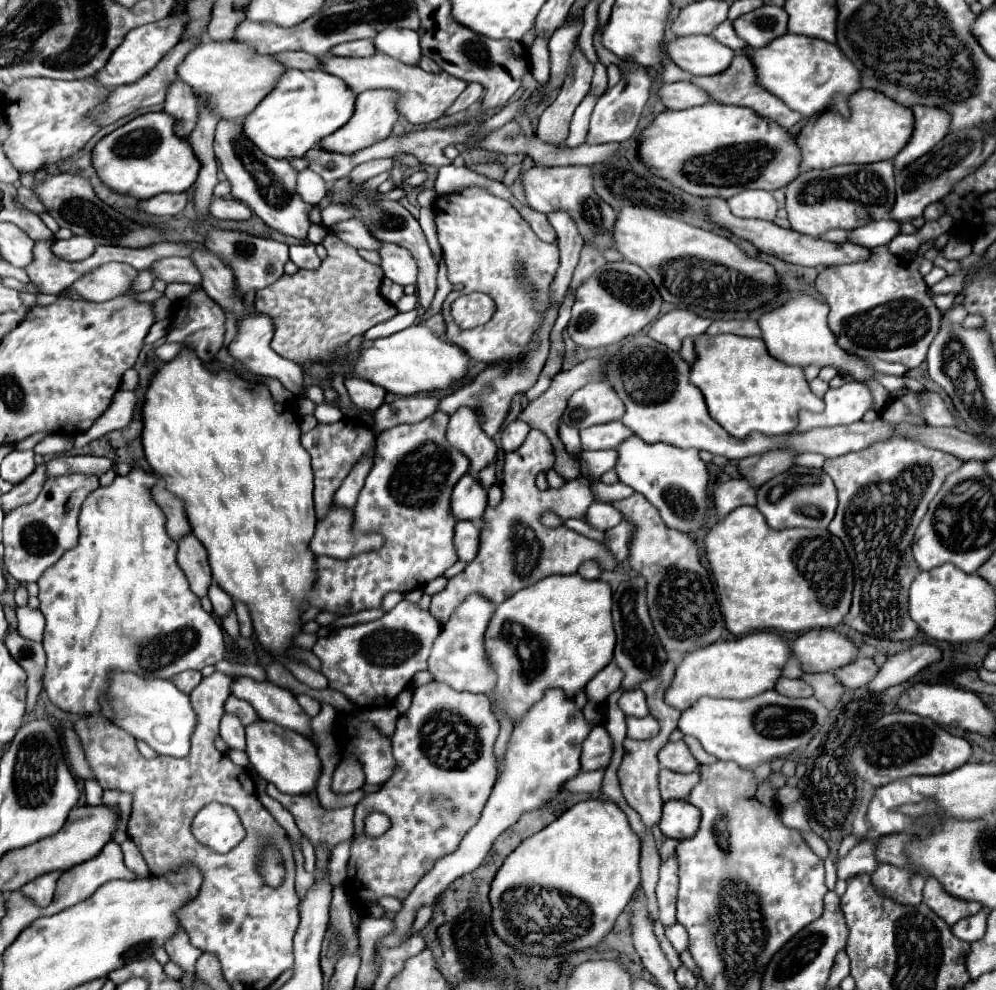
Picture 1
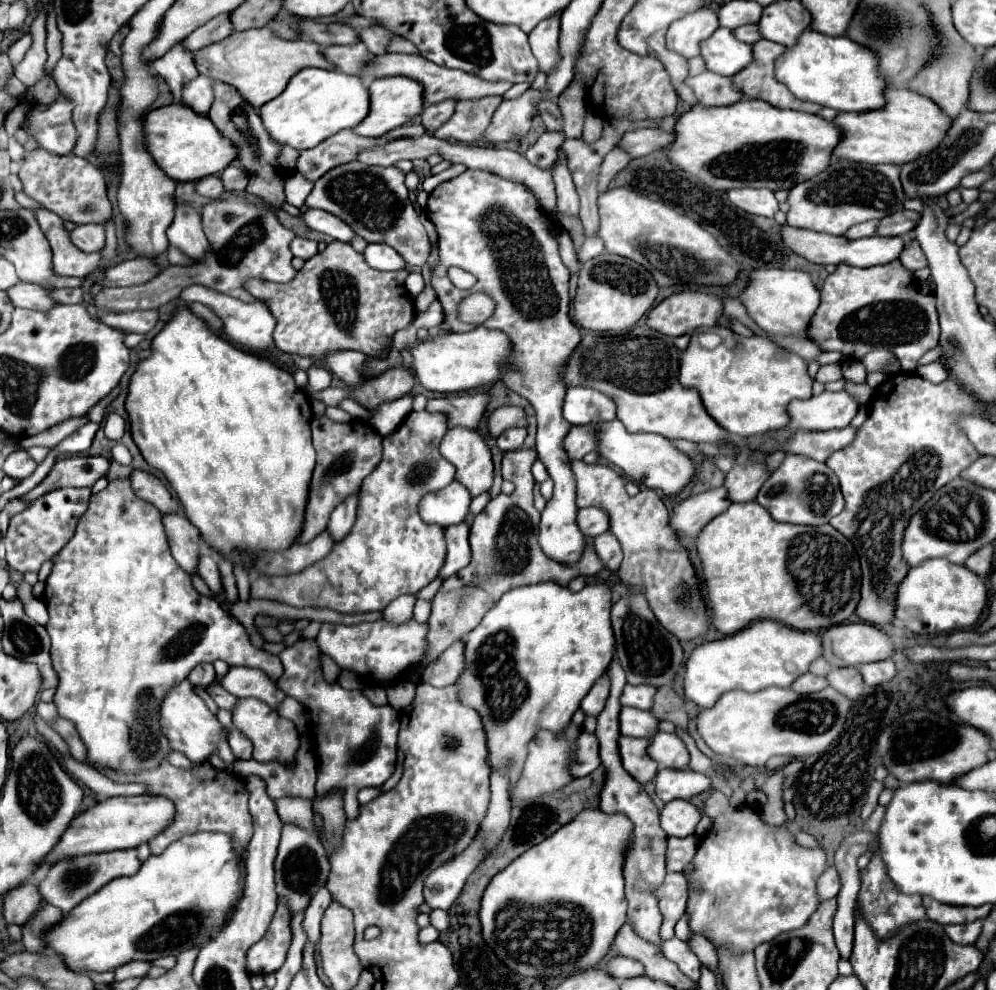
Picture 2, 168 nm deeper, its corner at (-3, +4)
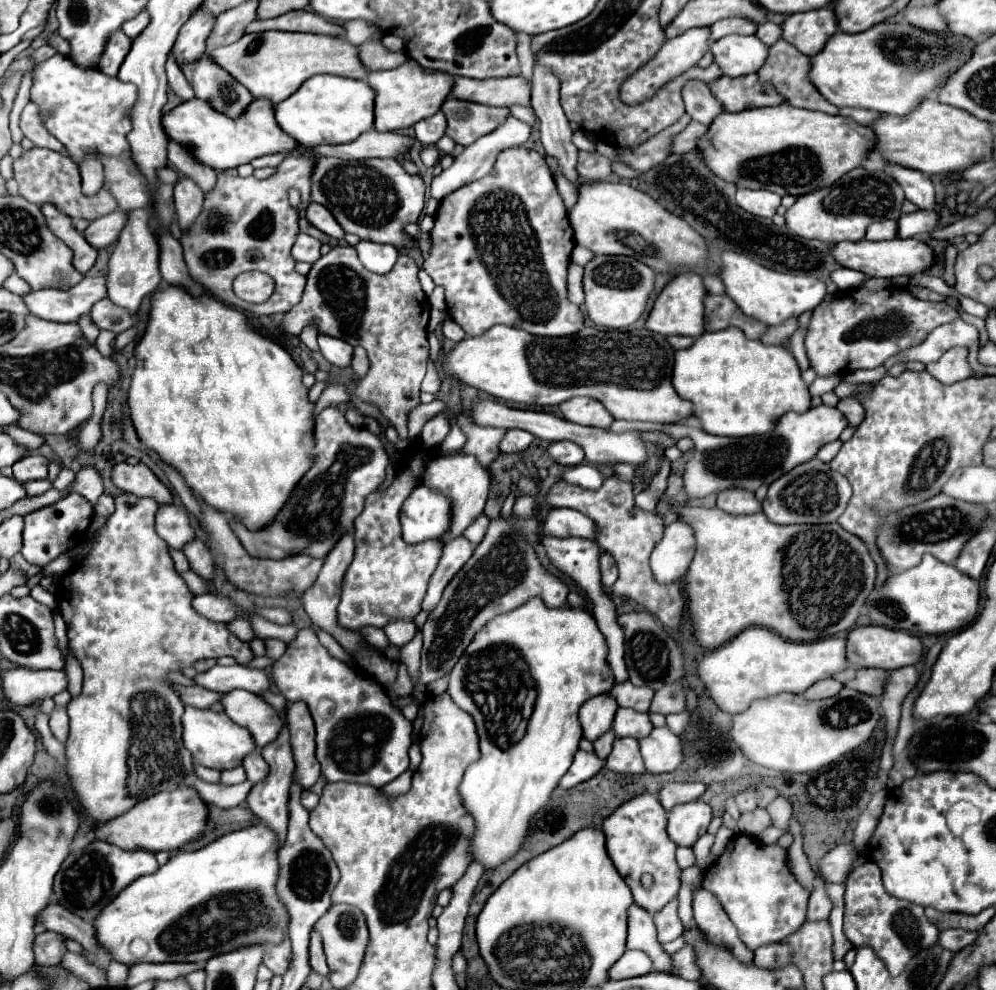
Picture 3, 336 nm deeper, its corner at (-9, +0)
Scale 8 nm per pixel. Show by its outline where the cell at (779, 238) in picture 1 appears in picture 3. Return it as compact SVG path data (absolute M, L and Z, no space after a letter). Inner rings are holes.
M894 238L894 240L882 240L882 242L870 242L870 240L860 240L860 242L840 242L832 244L832 252L836 262L840 262L844 268L860 270L870 278L896 278L896 276L914 276L924 270L928 270L936 256L932 248L926 242L914 240L914 238Z

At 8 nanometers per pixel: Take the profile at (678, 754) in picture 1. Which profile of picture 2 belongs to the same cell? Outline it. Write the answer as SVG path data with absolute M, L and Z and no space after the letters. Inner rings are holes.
M656 732L648 746L650 758L654 758L664 768L688 768L690 756L686 744L678 734Z

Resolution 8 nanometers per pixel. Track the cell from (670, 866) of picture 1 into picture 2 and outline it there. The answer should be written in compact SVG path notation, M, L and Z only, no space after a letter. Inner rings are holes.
M668 872L664 884L658 888L658 902L660 912L664 916L660 936L662 940L674 938L674 926L686 912L686 898L688 898L688 884L682 872Z

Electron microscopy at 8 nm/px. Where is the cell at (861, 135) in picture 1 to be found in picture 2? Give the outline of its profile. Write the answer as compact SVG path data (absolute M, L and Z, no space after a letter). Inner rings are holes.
M888 88L884 90L886 104L880 110L870 112L840 112L834 124L840 130L840 142L834 148L834 158L868 162L868 164L904 164L912 158L934 150L950 128L950 120L940 112L940 108L920 94L908 88Z

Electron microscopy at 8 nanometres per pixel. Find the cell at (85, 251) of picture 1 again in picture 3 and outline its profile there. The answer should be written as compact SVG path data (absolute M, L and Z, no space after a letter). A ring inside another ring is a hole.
M114 210L98 220L94 220L88 230L84 232L84 238L94 246L94 248L106 248L110 246L126 226L128 214L122 210Z

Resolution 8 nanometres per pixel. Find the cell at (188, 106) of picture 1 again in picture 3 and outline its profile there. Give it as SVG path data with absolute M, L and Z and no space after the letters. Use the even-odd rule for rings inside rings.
M198 6L190 16L190 20L180 28L176 44L172 48L176 62L178 64L196 62L206 50L206 38L210 36L212 28L214 16L210 16L210 12L204 6Z

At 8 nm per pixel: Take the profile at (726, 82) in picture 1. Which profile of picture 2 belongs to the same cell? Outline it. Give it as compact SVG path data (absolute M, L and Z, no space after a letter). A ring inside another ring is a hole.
M758 40L752 46L752 62L740 70L740 74L732 76L732 84L738 86L738 90L746 98L758 98L764 102L770 102L776 108L784 110L798 110L816 114L822 106L812 102L802 102L794 98L784 84L776 82L774 78L774 60L784 52L786 48L782 44L770 42L770 40Z

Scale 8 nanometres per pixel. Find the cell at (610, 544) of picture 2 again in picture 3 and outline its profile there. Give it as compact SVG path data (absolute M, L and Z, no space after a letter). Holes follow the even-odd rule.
M606 552L600 554L600 574L602 574L602 586L604 588L610 588L618 576L614 558L610 558L610 554L606 554Z

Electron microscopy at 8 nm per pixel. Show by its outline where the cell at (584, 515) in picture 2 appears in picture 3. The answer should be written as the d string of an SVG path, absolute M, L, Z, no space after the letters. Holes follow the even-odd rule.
M556 508L556 510L550 510L546 522L542 524L540 534L542 536L558 536L558 538L580 536L580 538L594 540L596 526L594 526L594 522L590 522L590 518L578 514L576 510Z

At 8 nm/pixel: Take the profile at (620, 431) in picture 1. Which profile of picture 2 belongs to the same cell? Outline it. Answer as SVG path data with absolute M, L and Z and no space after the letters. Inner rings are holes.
M596 424L572 426L570 434L564 440L564 448L570 460L582 460L588 452L596 450Z

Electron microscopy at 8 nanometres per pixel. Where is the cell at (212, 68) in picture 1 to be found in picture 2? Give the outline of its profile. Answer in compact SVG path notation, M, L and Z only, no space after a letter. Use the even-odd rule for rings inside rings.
M254 28L254 30L242 30L232 32L224 42L216 42L212 46L206 46L204 50L198 50L194 54L194 64L202 76L208 76L216 82L228 82L252 106L260 108L268 100L282 94L288 80L302 68L316 66L316 68L328 68L334 66L328 64L320 52L320 46L316 42L304 42L304 40L280 40L272 34L270 28Z

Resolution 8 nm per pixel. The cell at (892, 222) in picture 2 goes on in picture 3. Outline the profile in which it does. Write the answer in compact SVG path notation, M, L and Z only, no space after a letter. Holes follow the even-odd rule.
M918 210L912 214L904 214L898 220L898 236L912 238L916 234L928 234L936 226L940 226L940 214L934 210Z

